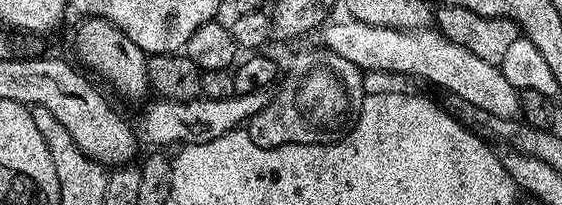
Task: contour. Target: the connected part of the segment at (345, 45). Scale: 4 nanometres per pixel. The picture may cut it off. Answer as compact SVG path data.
M364 19L357 21L341 21L338 25L329 23L320 30L321 41L326 45L328 52L334 57L347 59L352 65L357 66L362 71L374 69L377 73L406 73L409 77L426 77L433 85L438 85L441 89L446 89L446 94L463 99L491 115L495 115L504 121L514 120L521 109L522 98L518 90L507 83L507 79L501 74L500 68L487 59L479 59L479 55L471 55L467 47L459 47L459 43L451 43L436 28L426 27L424 29L384 29L381 25L368 25Z

